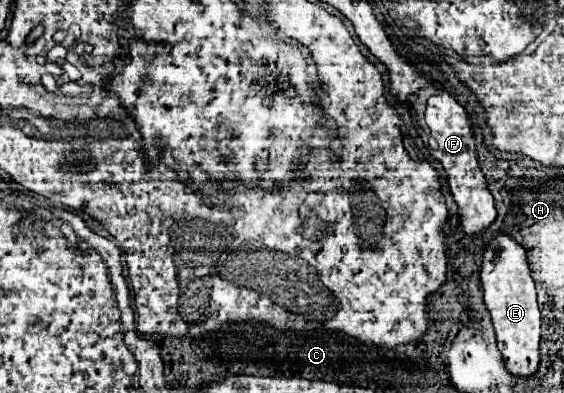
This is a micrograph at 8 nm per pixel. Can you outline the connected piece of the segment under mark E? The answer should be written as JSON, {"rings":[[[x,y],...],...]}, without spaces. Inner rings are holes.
{"rings":[[[496,233],[484,249],[480,281],[484,289],[484,303],[490,311],[496,341],[512,375],[530,377],[538,369],[540,361],[540,309],[536,303],[536,287],[532,271],[528,267],[528,257],[524,245],[514,241],[506,233]],[[494,245],[500,249],[498,259],[494,259]]]}

